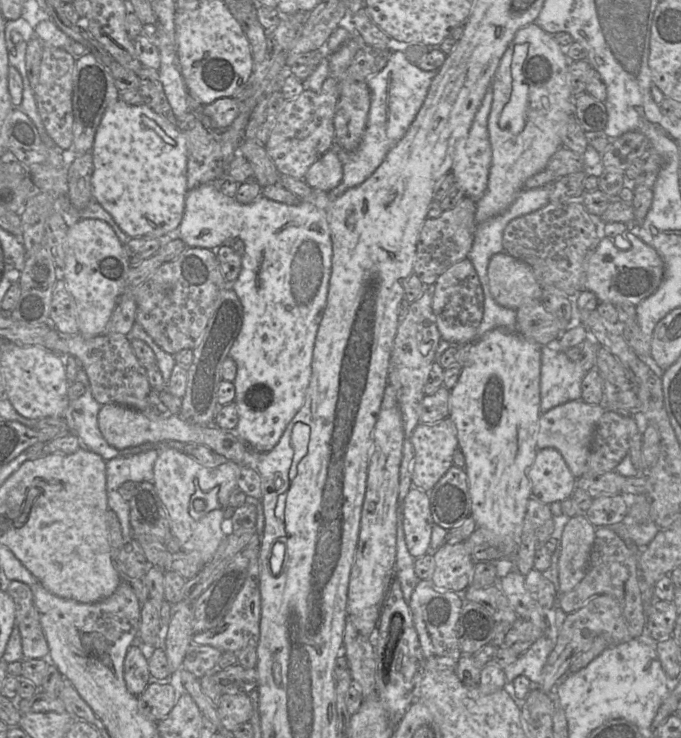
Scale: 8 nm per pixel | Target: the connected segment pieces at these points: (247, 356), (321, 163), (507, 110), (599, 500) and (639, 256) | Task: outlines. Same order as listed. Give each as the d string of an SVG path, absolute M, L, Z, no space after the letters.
M208 182L187 192L184 214L178 227L178 238L180 238L187 247L207 248L216 251L218 247L235 237L240 238L245 244L245 253L242 256L240 273L234 282L229 283L237 294L243 308L242 326L229 351L229 356L237 365L237 374L233 381L235 386L234 402L236 403L238 412L238 424L235 431L241 438L249 441L259 452L269 452L279 442L286 427L303 406L306 398L306 391L310 384L314 346L320 322L326 308L332 271L333 246L331 231L325 210L318 208L309 201L301 201L298 205L288 205L273 201L265 196L260 196L250 204L241 204L235 197L224 195L219 189L219 182Z
M330 149L313 163L304 176L312 189L329 192L337 187L343 177L343 168L336 149Z
M536 23L519 29L502 56L492 80L493 102L488 118L492 164L487 189L476 202L476 224L504 212L524 189L527 179L543 171L552 155L563 146L562 129L572 116L576 116L574 98L568 86L569 63L565 49Z
M623 494L595 497L584 513L594 527L617 524L627 514L627 505Z
M630 231L622 234L622 239L628 240L631 244L626 251L618 249L613 239L604 237L588 255L583 289L593 292L599 302L637 305L653 294L662 283L664 262L653 247Z

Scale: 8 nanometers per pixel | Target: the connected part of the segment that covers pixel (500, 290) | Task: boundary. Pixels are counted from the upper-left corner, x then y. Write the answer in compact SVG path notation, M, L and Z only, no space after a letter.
M500 252L488 264L489 289L502 307L517 310L526 301L540 301L542 287L536 281L531 267Z

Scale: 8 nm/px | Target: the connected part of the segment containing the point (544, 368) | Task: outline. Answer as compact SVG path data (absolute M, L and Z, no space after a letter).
M541 348L540 412L541 414L568 401L581 399L581 384L586 372L579 362L570 360L565 351Z

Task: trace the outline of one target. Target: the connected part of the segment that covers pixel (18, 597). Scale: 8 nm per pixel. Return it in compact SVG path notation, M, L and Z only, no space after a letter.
M9 581L6 593L15 605L15 625L18 627L24 659L44 659L50 662L50 654L39 614L35 608L31 588L20 581Z

